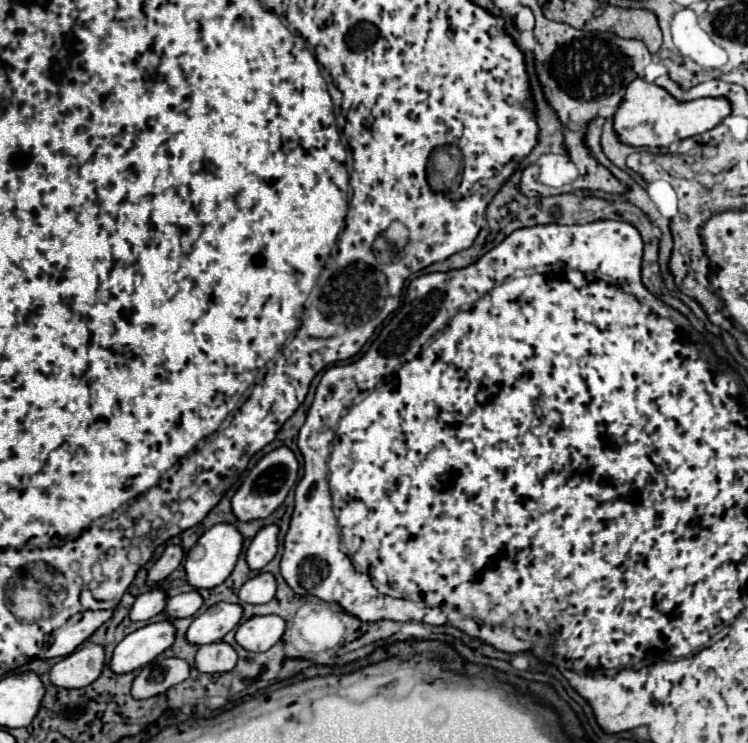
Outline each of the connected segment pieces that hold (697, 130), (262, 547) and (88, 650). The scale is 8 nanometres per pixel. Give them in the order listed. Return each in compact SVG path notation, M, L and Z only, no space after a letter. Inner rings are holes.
M637 78L629 84L625 100L615 112L615 132L619 134L619 140L625 144L663 148L677 140L685 140L689 136L697 136L715 128L729 114L731 102L727 98L697 98L689 102L679 102L665 88L653 82L645 82L643 78Z
M267 524L257 532L257 536L253 538L247 550L247 564L251 570L261 570L275 556L279 546L277 536L279 536L277 524Z
M87 644L65 656L51 668L51 682L59 688L85 688L101 676L105 650L99 644Z

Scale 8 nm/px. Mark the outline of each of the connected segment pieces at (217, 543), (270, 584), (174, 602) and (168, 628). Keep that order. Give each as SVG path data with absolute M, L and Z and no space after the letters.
M215 524L213 528L209 528L187 554L185 572L187 572L189 584L193 588L201 590L201 588L215 588L221 582L225 582L227 576L235 568L235 562L241 554L241 548L243 548L243 536L235 524Z
M261 572L249 578L239 590L239 602L243 604L265 604L275 596L275 576Z
M189 590L185 594L177 594L177 596L169 598L165 610L173 618L187 618L187 616L193 616L201 606L203 606L201 594L197 590Z
M169 620L151 622L131 634L127 634L113 652L111 670L115 674L131 672L139 666L149 664L155 656L171 648L175 642L175 628Z

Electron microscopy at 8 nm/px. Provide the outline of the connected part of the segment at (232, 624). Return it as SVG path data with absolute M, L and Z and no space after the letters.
M219 602L211 608L207 608L203 614L199 614L189 630L187 630L187 640L195 646L203 644L213 644L223 640L223 636L237 628L239 620L243 616L243 606L241 604L231 604L231 602Z

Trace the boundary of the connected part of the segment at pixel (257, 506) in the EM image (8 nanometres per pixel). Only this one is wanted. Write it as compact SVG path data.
M287 446L275 448L273 452L265 454L251 468L251 472L245 478L245 482L241 484L241 488L235 492L235 496L231 500L233 514L237 516L237 520L247 522L247 520L257 520L257 518L267 518L273 510L277 510L283 504L287 492L295 486L297 472L299 472L299 462L297 462L295 454Z

